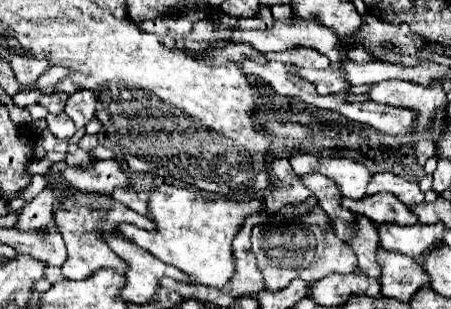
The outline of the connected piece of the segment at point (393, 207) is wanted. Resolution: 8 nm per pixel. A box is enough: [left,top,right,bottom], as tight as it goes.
[342,193,416,225]

